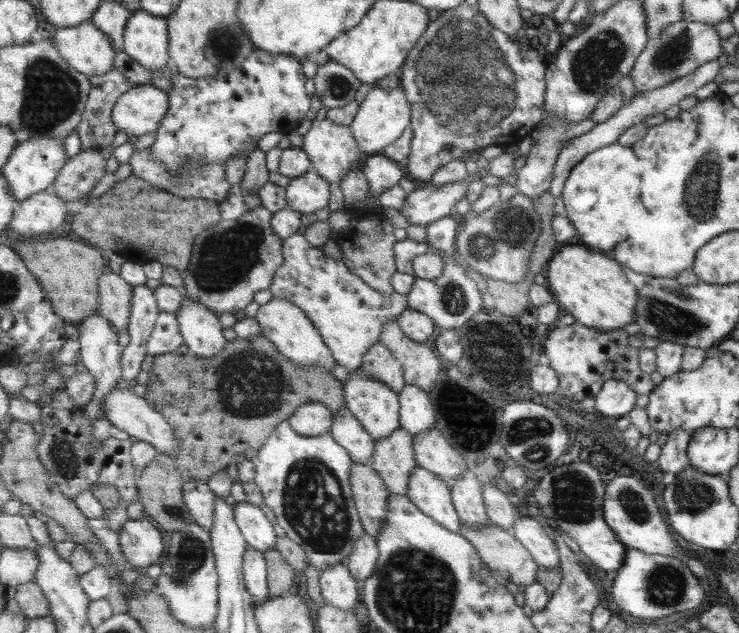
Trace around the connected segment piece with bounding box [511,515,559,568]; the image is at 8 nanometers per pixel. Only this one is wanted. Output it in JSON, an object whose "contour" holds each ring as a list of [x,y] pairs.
{"contour":[[[521,515],[513,524],[511,533],[532,556],[535,565],[558,567],[556,544],[545,535],[543,527],[528,515]]]}

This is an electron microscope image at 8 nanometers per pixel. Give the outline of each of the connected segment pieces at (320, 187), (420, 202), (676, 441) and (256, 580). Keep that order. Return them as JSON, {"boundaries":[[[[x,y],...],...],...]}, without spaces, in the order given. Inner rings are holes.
{"boundaries":[[[[313,166],[301,176],[290,179],[285,187],[287,200],[291,209],[301,214],[309,214],[323,210],[331,200],[331,184],[320,175]]],[[[452,182],[433,187],[417,188],[408,194],[408,202],[399,209],[409,224],[429,226],[444,216],[455,213],[455,206],[461,202],[467,183]]],[[[681,429],[667,433],[665,441],[659,447],[659,454],[656,458],[658,468],[663,473],[677,474],[690,466],[689,459],[686,457],[686,446],[689,439],[690,434]]],[[[249,546],[244,554],[244,579],[258,606],[271,598],[268,585],[268,562],[260,550]]]]}

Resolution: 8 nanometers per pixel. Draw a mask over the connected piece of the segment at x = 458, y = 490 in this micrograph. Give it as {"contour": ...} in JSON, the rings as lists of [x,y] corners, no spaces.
{"contour":[[[471,470],[463,471],[451,487],[452,498],[461,520],[472,529],[482,529],[488,520],[480,494],[481,485]]]}

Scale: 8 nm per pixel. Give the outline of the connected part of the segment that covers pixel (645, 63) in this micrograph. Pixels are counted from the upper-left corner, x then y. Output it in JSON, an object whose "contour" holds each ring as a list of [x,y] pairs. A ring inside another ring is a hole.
{"contour":[[[683,19],[668,24],[662,28],[659,36],[646,40],[646,45],[637,55],[628,76],[640,93],[665,86],[681,75],[692,73],[703,62],[716,59],[722,53],[720,40],[714,25]]]}

